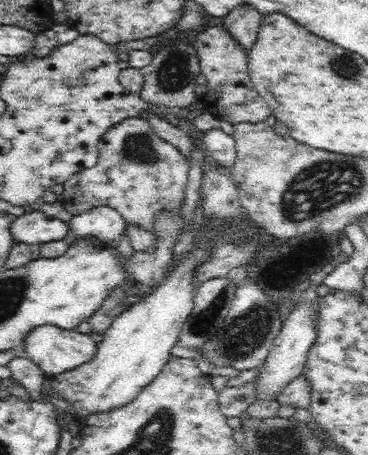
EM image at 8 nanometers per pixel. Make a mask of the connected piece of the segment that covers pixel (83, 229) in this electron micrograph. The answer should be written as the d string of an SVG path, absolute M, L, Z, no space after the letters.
M98 206L90 213L80 213L74 216L68 225L68 242L86 236L94 236L102 244L113 245L125 233L127 224L116 209L110 206Z

